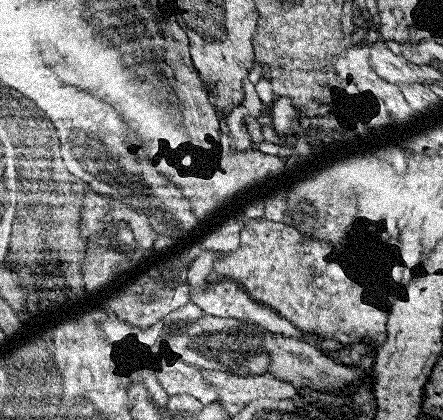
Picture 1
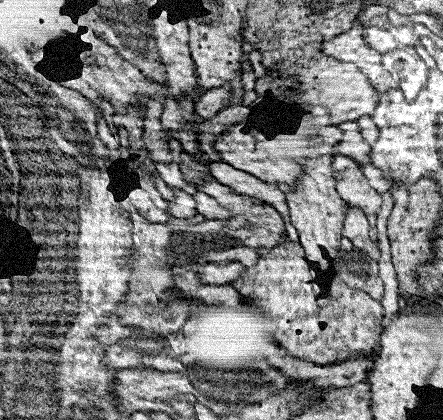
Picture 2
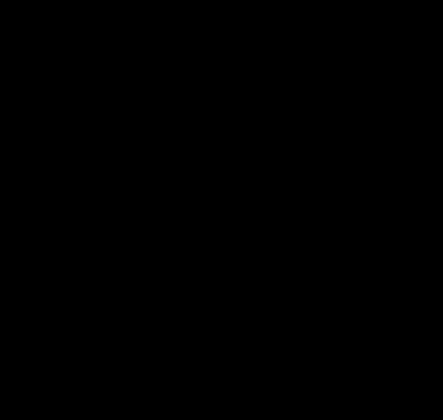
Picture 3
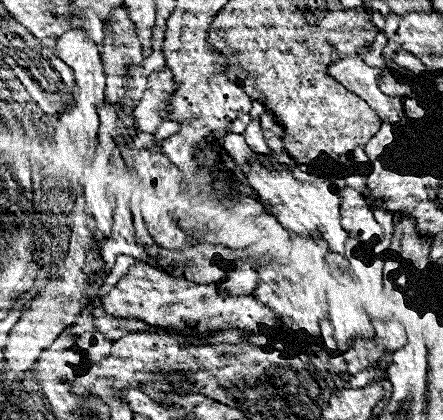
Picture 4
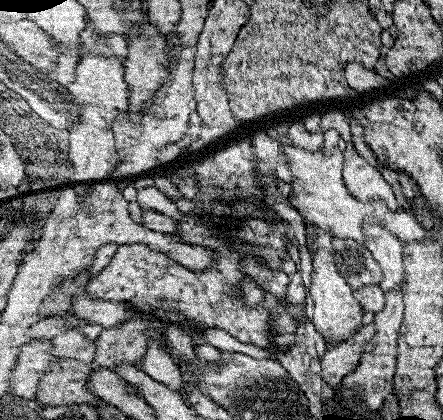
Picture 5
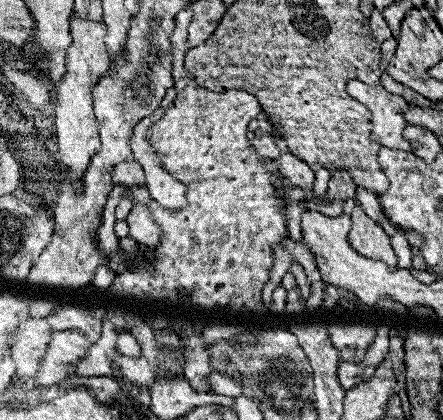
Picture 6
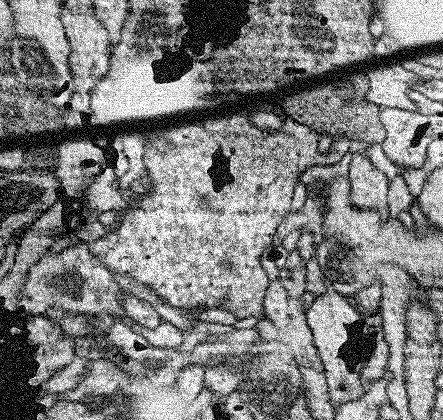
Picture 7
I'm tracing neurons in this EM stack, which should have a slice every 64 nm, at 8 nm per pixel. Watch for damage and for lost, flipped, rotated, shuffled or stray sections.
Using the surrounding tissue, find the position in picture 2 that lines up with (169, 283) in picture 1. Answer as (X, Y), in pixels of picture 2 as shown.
(174, 263)

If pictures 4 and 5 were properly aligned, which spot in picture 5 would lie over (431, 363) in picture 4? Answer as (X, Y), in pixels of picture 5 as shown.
(407, 327)

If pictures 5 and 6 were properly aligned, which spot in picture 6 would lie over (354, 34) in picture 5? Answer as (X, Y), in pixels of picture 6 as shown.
(357, 48)

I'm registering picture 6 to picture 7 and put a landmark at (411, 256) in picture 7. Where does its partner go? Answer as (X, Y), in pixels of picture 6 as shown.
(416, 300)

